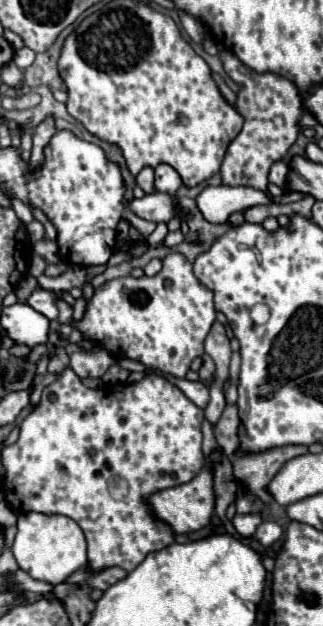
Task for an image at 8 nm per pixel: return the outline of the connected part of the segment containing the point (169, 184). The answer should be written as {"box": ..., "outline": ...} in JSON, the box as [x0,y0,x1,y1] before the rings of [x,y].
{"box":[156,163,182,195],"outline":[[[160,163],[156,167],[156,189],[162,193],[170,193],[176,195],[178,187],[182,185],[182,179],[178,175],[178,171],[166,163]]]}

